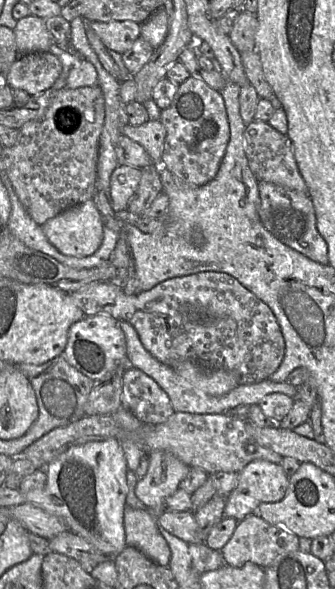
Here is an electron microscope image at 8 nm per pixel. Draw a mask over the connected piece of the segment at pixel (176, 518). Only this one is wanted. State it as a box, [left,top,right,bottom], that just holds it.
[156,511,204,544]

